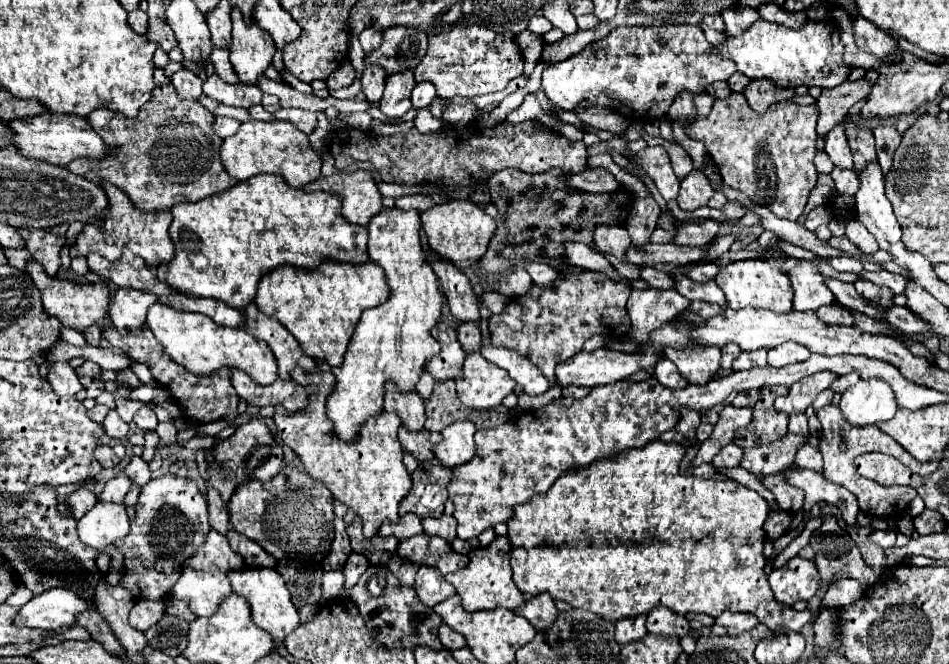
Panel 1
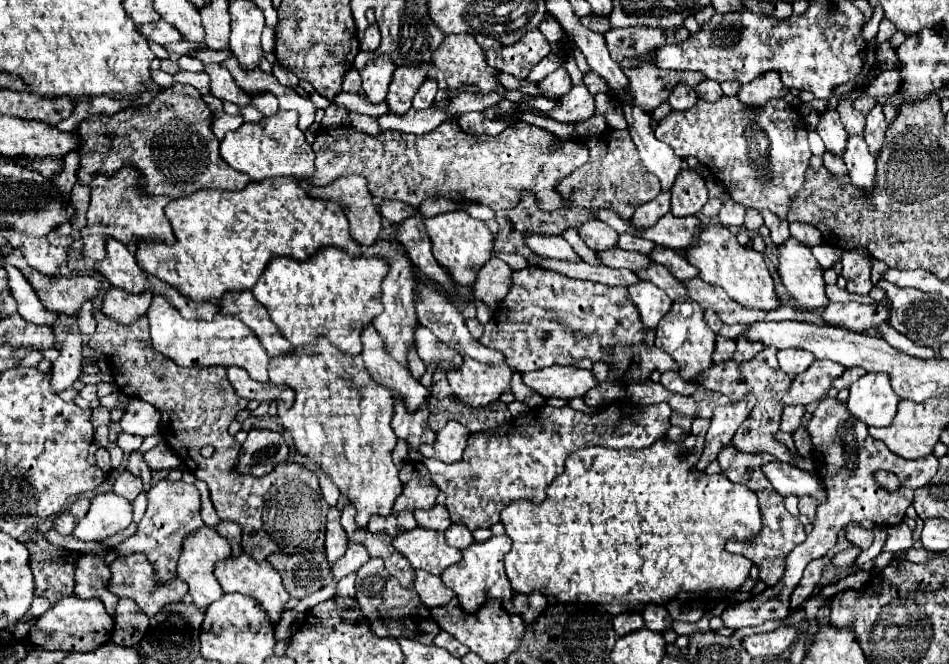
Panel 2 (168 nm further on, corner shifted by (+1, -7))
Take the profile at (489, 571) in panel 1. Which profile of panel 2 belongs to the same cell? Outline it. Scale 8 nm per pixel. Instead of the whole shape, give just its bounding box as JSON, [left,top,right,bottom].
[441,534,513,612]

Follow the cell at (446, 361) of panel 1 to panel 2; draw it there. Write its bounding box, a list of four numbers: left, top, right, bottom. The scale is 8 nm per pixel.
[415,328,461,370]

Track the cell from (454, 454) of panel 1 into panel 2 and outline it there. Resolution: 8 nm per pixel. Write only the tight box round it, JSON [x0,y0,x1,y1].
[419,420,469,464]

